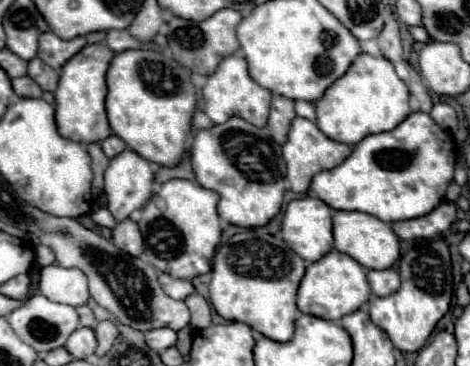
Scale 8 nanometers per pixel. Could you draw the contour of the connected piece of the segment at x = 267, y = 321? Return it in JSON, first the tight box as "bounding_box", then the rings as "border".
{"bounding_box":[210,229,306,343],"border":[[[246,229],[232,235],[228,243],[218,249],[212,265],[210,301],[224,319],[242,321],[268,339],[284,343],[294,335],[294,321],[300,315],[296,291],[304,271],[306,261],[282,241],[280,233],[270,235],[262,229]]]}

